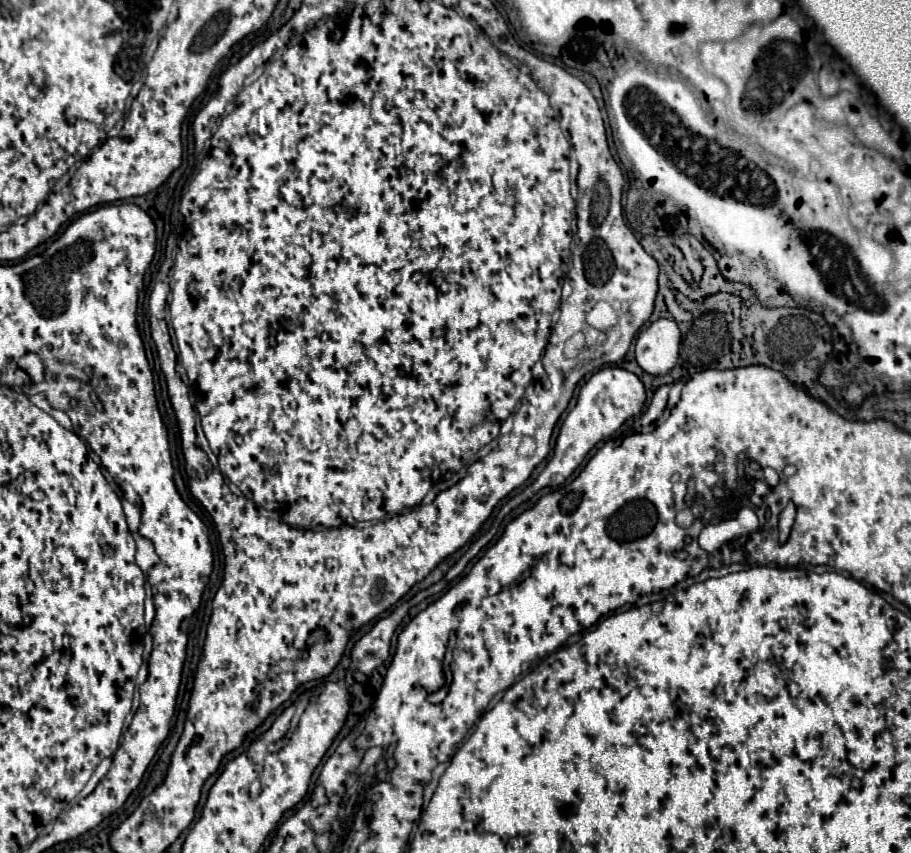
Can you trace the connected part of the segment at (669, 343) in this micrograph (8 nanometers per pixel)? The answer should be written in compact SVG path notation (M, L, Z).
M661 318L653 322L639 334L635 342L637 364L651 376L669 374L679 358L679 342L681 332L675 320Z

